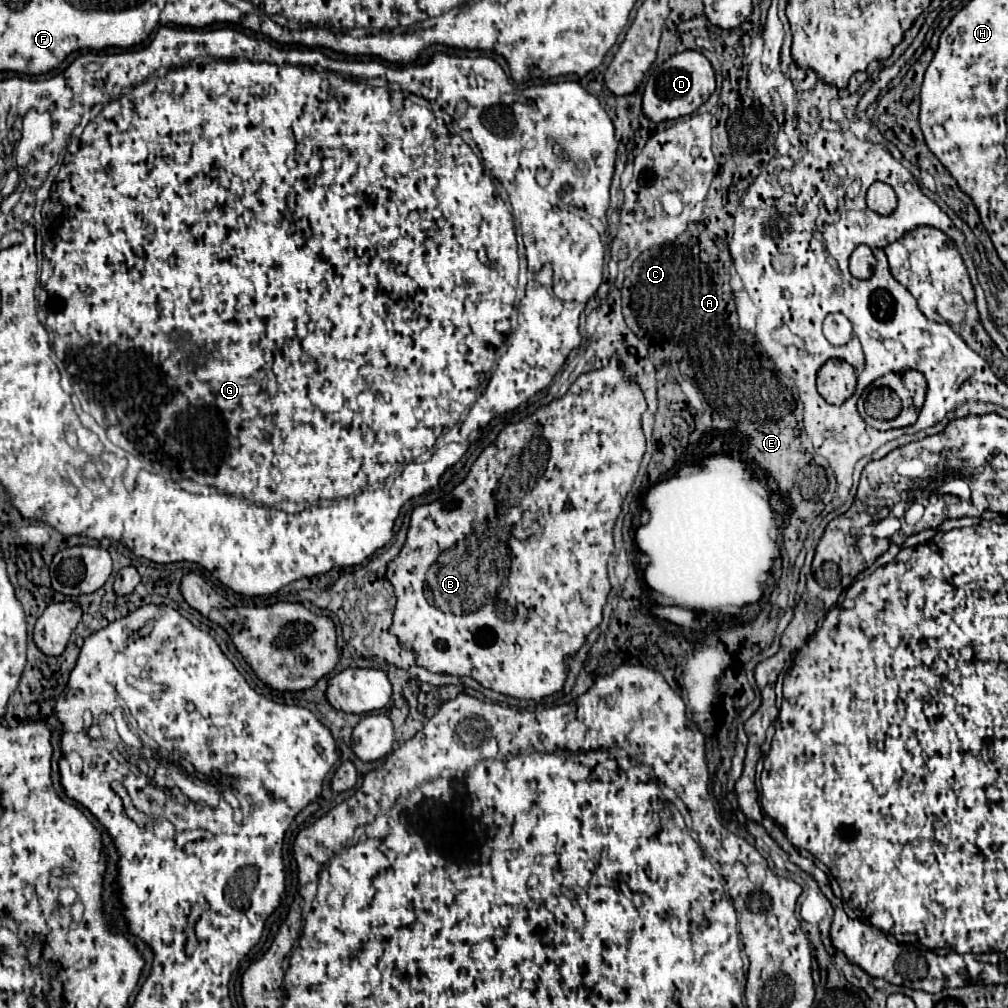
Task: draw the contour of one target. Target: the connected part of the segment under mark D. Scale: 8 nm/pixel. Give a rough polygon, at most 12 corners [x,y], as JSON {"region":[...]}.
{"region":[[682,51],[656,67],[642,107],[652,121],[694,113],[716,89],[710,61]]}

